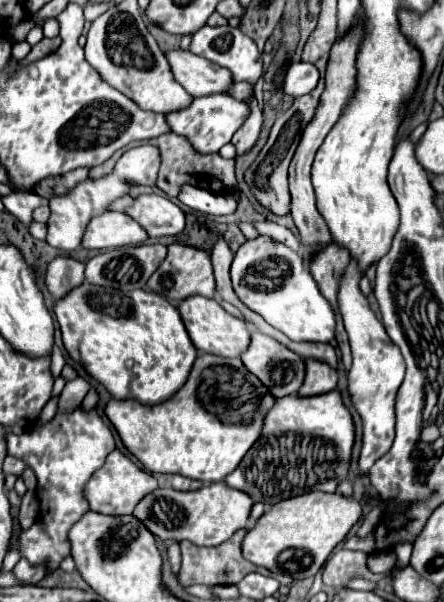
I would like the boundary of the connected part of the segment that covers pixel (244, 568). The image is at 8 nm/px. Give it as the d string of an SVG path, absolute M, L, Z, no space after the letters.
M238 530L230 540L226 540L226 544L220 544L218 548L198 548L194 544L188 542L180 542L180 550L182 550L182 568L178 572L178 580L182 586L192 586L192 584L206 584L206 586L216 586L216 584L238 584L246 574L250 572L258 572L264 576L274 578L274 574L270 574L266 568L254 566L250 564L240 550L240 544L246 536L246 530Z

